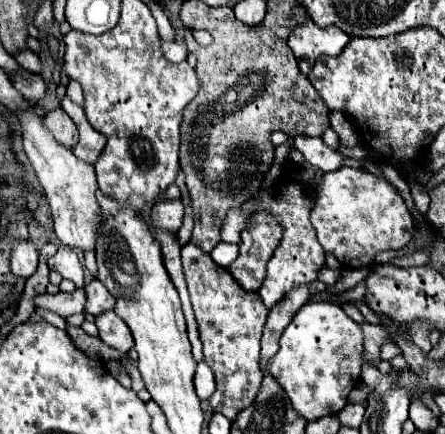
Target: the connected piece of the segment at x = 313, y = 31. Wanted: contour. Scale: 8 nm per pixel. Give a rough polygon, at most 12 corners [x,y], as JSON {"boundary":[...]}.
{"boundary":[[311,19],[293,27],[289,47],[301,73],[339,55],[351,37]]}

